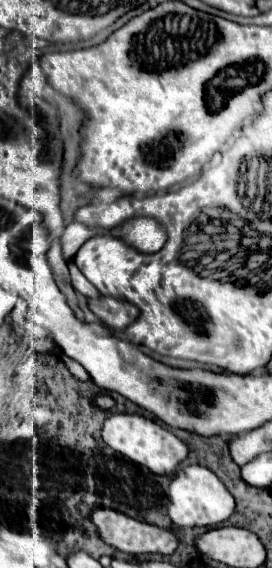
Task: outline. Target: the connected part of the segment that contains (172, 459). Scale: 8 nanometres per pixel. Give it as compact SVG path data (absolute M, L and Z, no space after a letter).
M112 414L104 422L102 438L110 448L114 448L122 456L130 458L132 462L140 464L141 467L150 470L155 475L175 473L178 465L188 456L188 446L178 436L174 436L164 426L158 426L156 422L144 416L138 416L138 414Z

